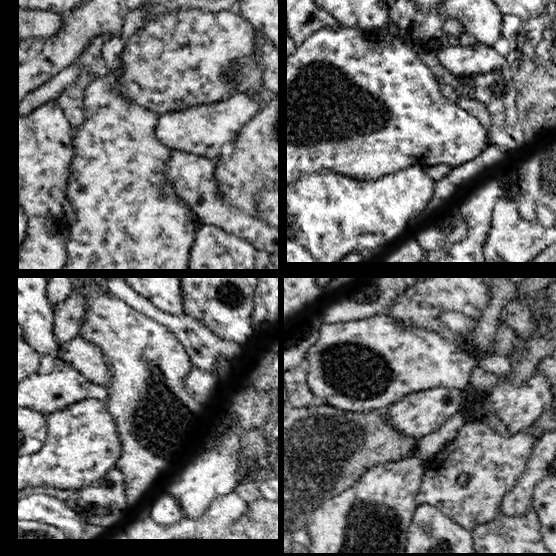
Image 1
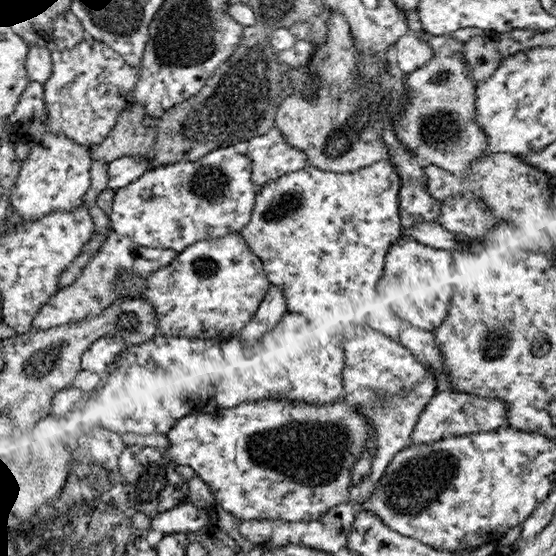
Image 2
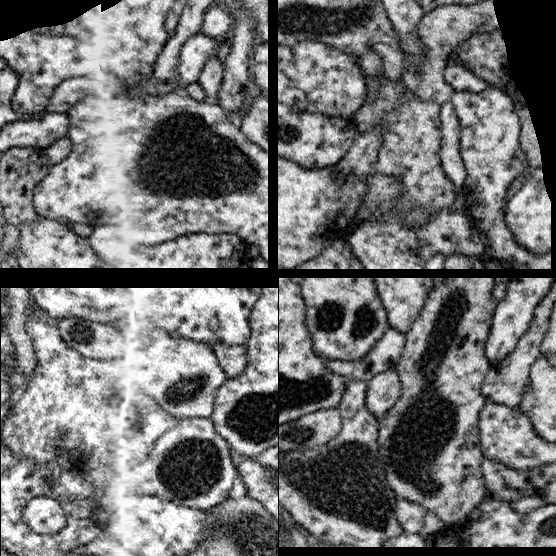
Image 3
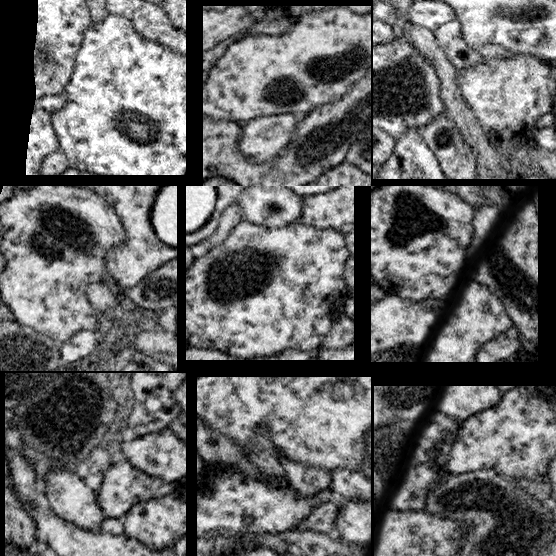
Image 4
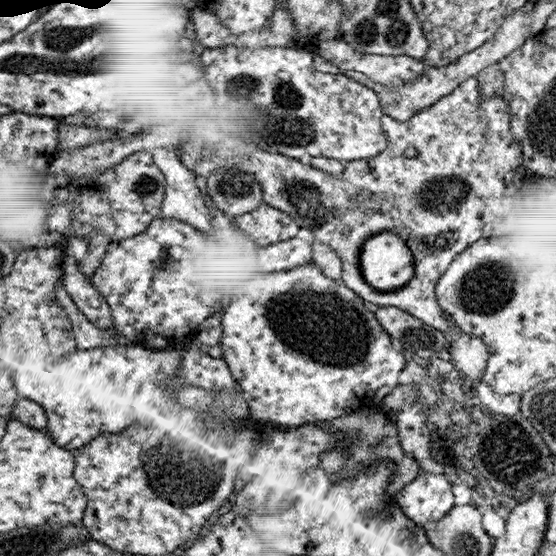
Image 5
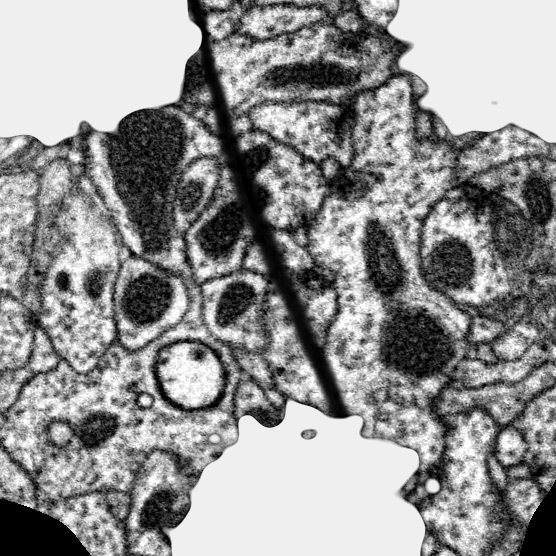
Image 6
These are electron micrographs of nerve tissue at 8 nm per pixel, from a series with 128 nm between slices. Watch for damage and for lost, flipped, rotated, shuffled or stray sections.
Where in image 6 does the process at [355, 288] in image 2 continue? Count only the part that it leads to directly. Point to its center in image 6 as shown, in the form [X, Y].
[219, 239]

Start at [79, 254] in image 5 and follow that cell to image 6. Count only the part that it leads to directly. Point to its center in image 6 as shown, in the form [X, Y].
[321, 131]

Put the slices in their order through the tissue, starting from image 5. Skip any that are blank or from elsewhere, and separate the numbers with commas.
5, 4, 6, 3, 1, 2

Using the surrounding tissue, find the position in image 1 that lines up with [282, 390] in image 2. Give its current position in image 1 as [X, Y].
[348, 169]

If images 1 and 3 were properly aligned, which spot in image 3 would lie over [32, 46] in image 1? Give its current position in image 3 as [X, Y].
[462, 36]

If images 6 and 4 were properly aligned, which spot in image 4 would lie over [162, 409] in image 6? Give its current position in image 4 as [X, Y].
[147, 191]

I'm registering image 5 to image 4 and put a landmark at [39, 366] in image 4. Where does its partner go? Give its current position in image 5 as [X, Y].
[530, 417]

